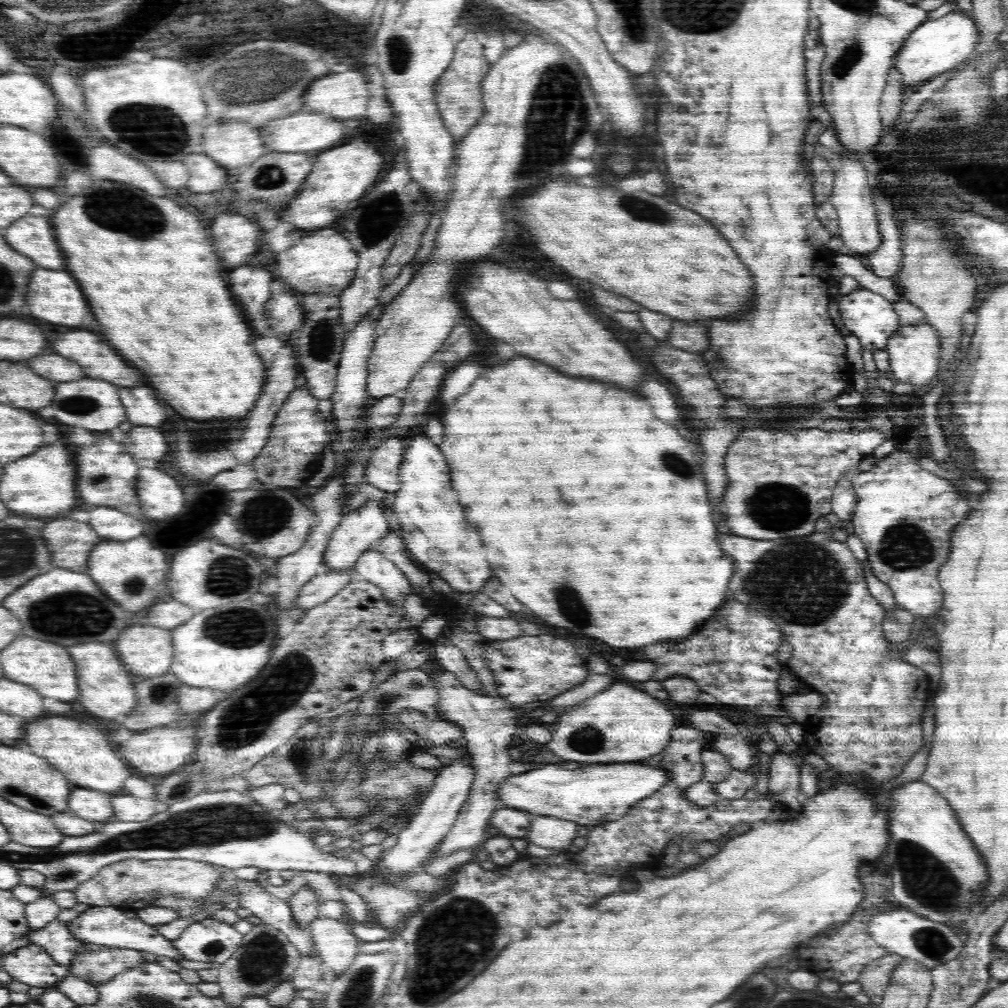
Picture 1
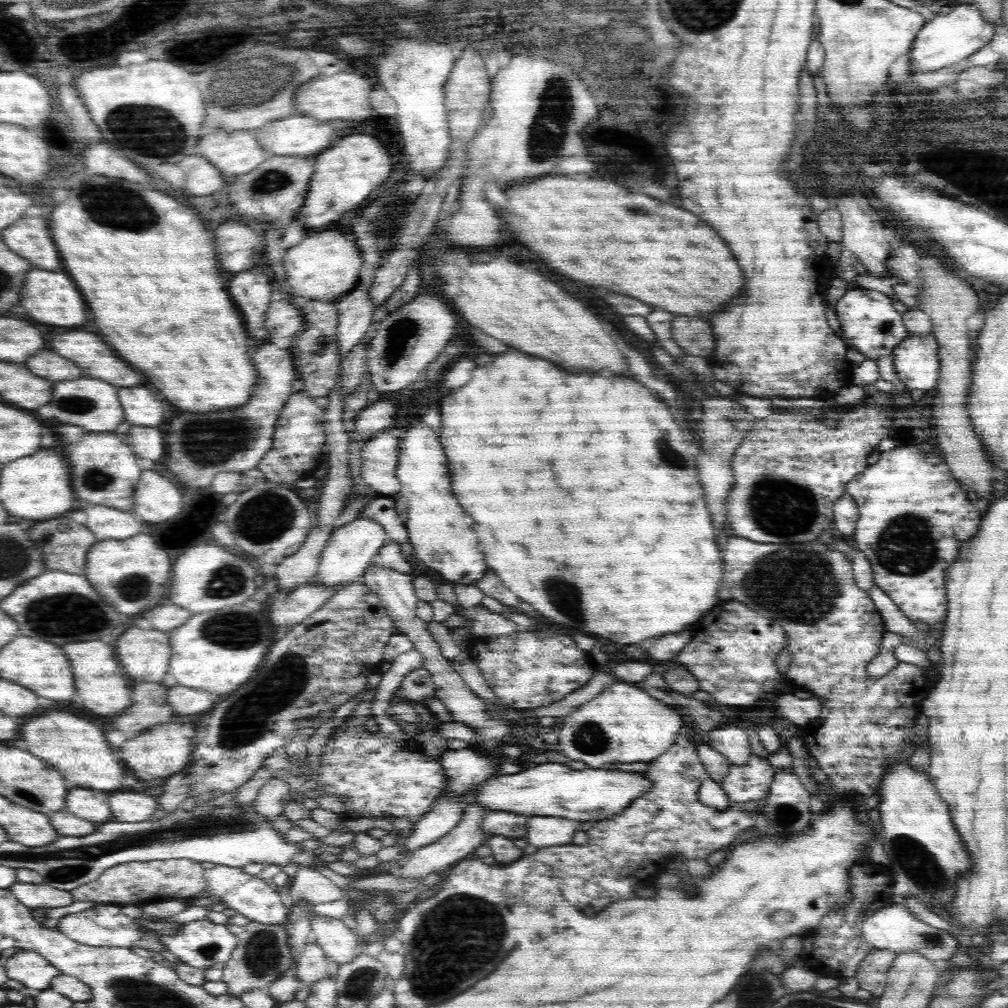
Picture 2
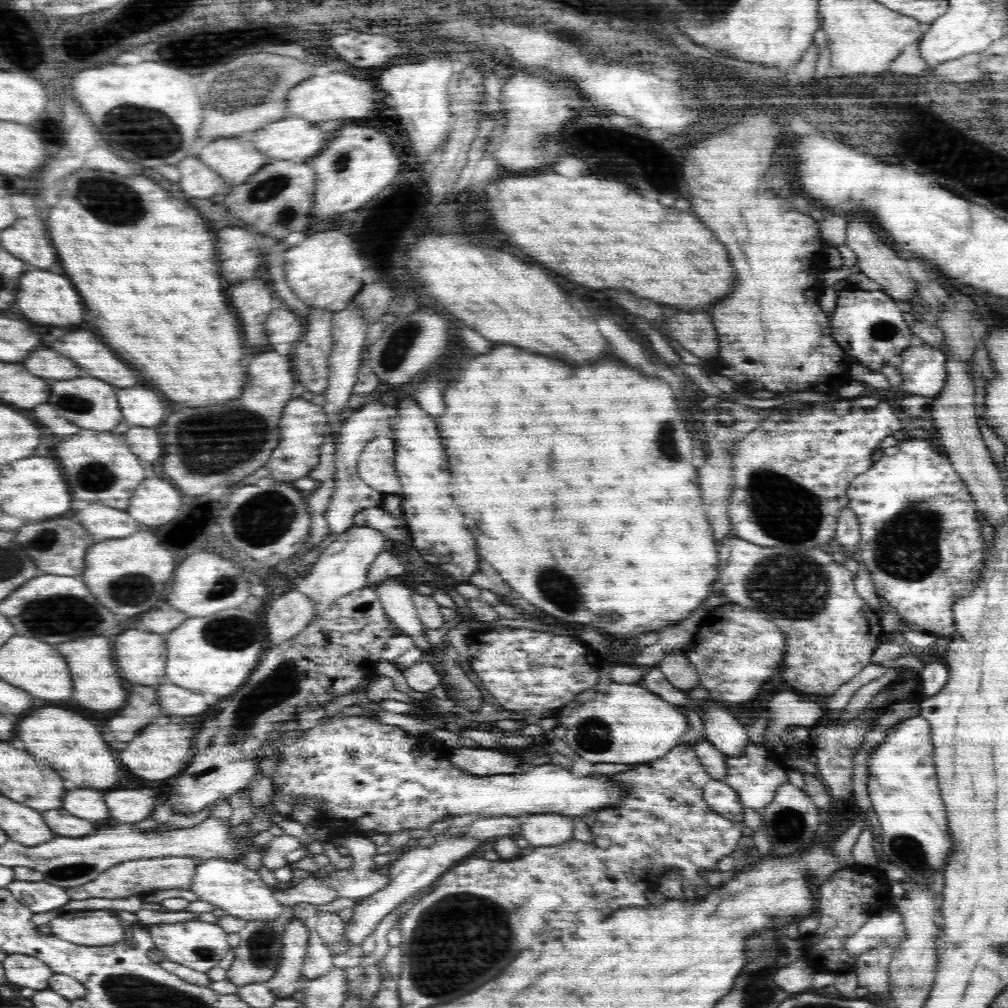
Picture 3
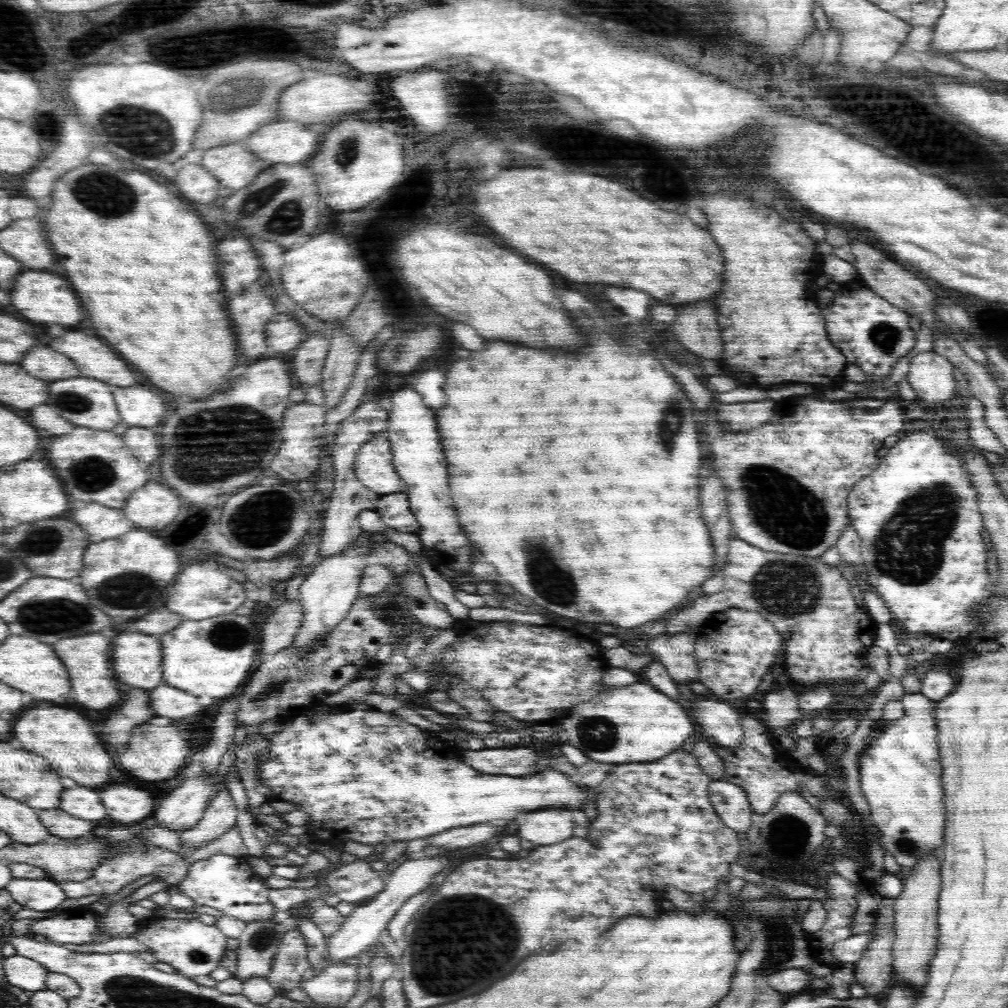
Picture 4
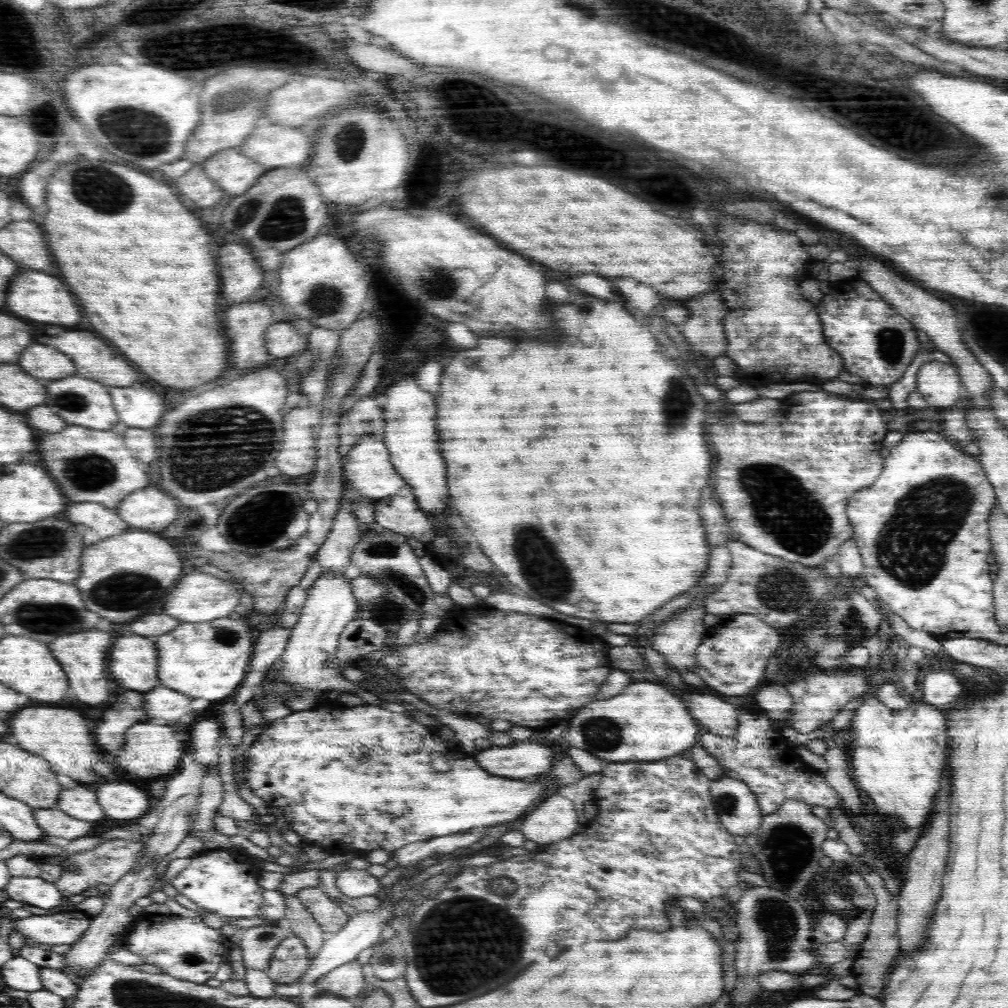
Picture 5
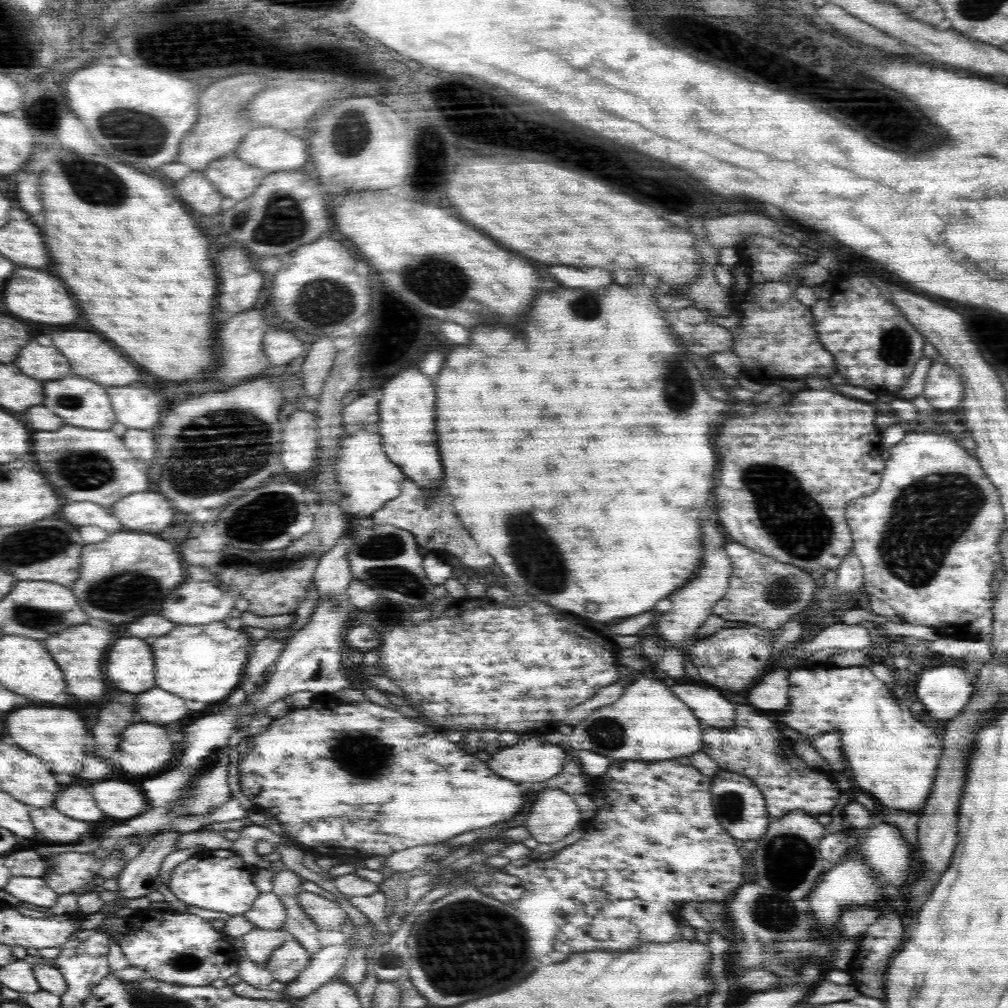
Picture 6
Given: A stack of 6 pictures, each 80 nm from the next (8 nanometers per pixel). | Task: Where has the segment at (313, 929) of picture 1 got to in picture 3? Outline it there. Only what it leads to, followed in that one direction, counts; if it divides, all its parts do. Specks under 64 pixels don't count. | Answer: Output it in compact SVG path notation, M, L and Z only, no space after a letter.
M330 911L318 912L318 920L316 923L316 931L320 935L320 939L328 945L332 954L338 955L350 949L347 940L345 940L345 928L347 922L342 920L338 913Z

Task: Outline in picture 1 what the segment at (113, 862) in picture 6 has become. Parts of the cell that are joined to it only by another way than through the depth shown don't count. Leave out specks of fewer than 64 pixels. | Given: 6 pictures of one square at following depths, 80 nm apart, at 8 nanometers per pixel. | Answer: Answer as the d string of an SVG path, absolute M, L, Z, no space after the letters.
M122 859L115 864L106 866L90 880L77 886L73 893L76 895L77 902L88 904L94 907L94 904L108 906L116 904L116 907L123 911L138 911L141 908L149 906L164 906L174 908L178 911L178 916L190 916L197 912L202 912L206 905L205 898L212 895L212 890L216 888L216 883L220 880L220 873L215 869L216 865L208 862L190 861L185 859L173 859L162 861L146 861L145 859Z

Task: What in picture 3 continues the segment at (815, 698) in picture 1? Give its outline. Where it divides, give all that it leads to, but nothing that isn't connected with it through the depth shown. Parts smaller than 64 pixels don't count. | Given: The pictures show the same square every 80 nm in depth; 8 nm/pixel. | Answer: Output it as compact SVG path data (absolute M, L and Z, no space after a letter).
M794 690L776 693L768 710L772 716L767 728L778 735L791 725L812 728L823 716L823 709L815 698L803 700Z

